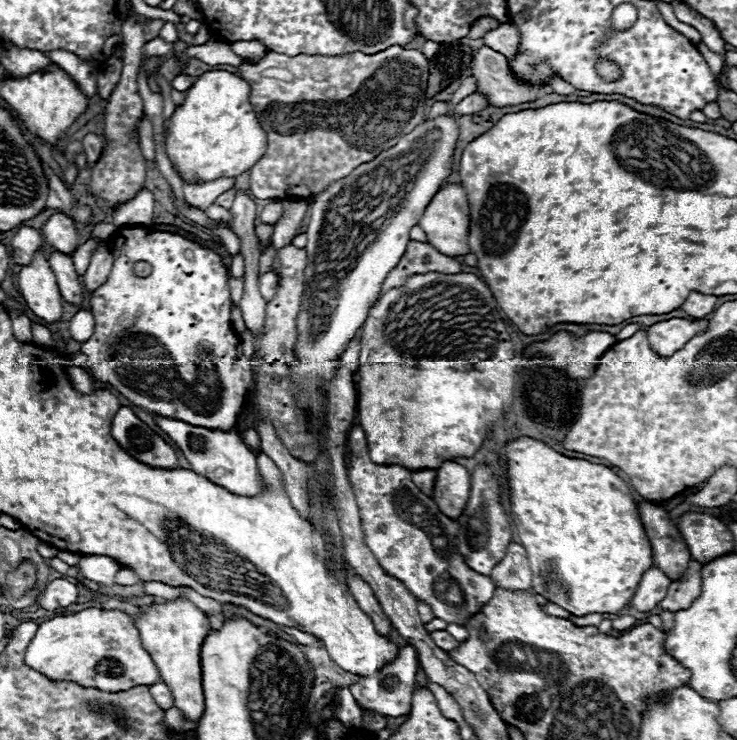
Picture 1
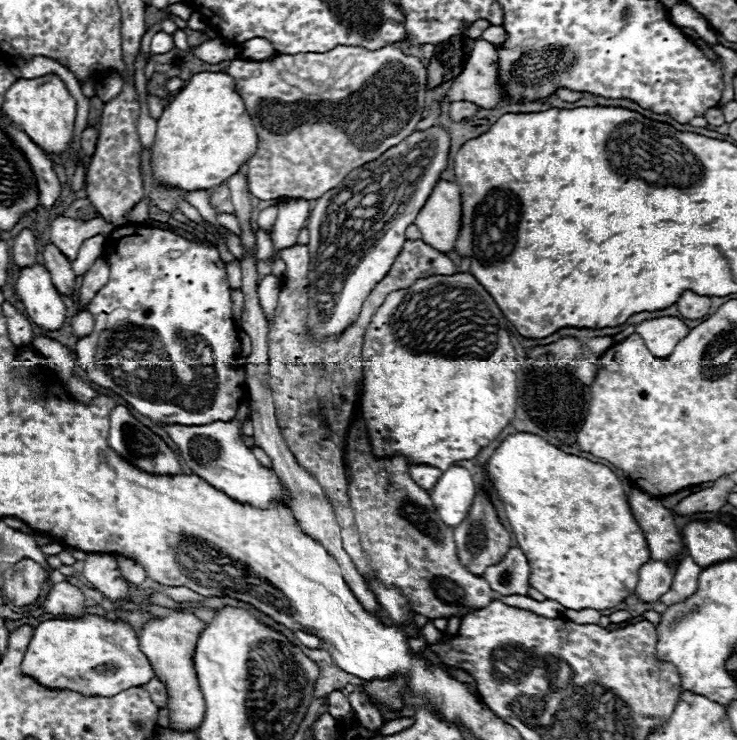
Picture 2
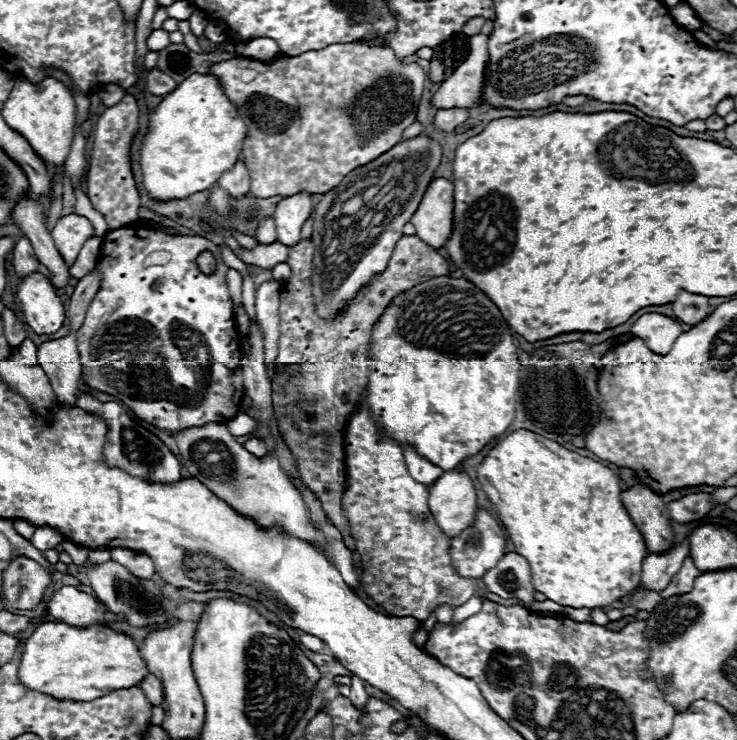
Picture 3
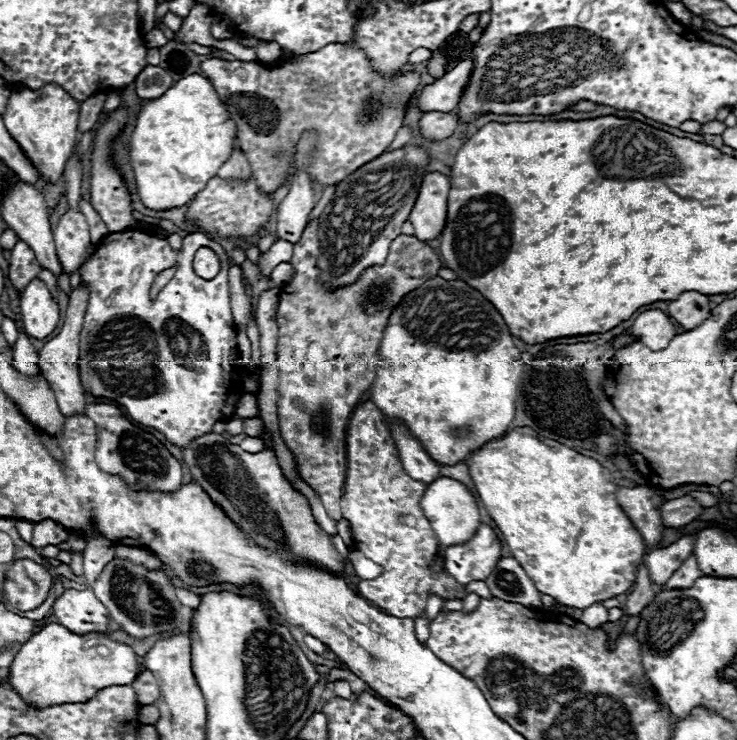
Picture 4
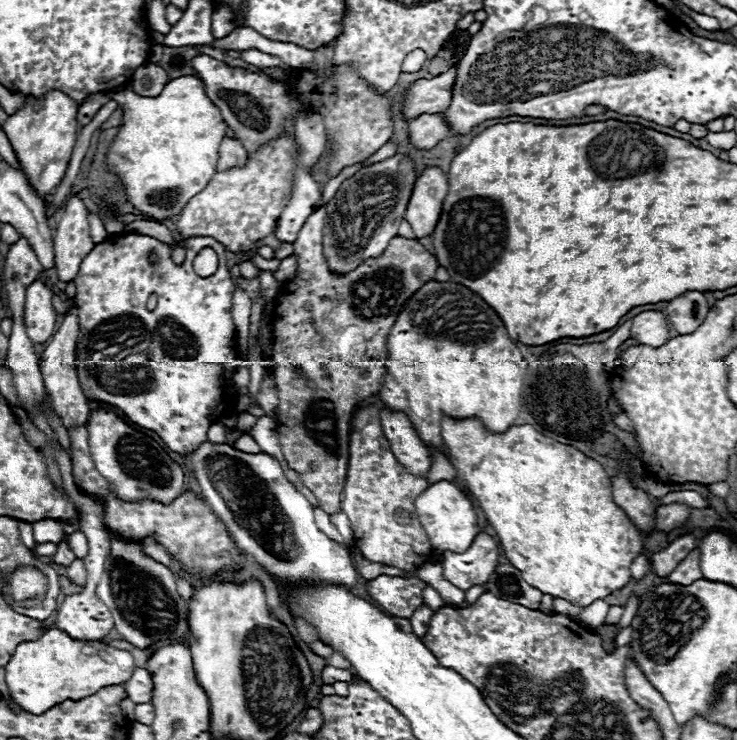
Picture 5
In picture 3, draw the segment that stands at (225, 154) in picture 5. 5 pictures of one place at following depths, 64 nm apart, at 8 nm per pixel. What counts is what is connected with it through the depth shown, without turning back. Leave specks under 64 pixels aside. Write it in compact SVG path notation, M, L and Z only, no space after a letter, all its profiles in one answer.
M236 160L236 164L228 172L224 172L218 182L222 188L230 190L234 196L242 196L250 190L250 172L242 160Z

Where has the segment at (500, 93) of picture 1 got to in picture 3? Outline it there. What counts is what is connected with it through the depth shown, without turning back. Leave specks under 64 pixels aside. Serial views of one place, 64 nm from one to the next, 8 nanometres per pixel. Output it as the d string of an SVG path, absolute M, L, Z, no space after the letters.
M474 34L470 36L472 52L470 56L446 78L440 88L432 94L430 104L432 108L454 108L454 106L466 106L476 108L478 96L484 82L484 64L486 64L486 36Z

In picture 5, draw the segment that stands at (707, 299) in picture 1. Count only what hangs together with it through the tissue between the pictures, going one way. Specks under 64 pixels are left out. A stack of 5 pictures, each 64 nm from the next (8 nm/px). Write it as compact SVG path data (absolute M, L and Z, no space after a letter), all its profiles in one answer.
M684 292L672 300L668 300L666 306L666 320L678 334L690 334L694 332L704 318L708 316L708 302L702 292Z

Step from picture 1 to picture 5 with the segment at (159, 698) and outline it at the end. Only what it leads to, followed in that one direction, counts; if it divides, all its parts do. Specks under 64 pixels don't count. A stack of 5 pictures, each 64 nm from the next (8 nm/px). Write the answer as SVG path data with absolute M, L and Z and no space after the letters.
M136 668L134 674L122 686L126 686L128 698L136 704L144 704L152 700L152 678L150 672L144 668Z

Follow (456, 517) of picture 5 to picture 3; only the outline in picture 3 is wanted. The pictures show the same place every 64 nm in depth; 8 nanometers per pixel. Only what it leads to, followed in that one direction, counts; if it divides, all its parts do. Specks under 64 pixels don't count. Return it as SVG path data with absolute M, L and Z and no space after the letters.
M454 470L444 472L428 488L428 506L438 522L438 528L448 538L462 534L476 518L476 490L470 476Z

